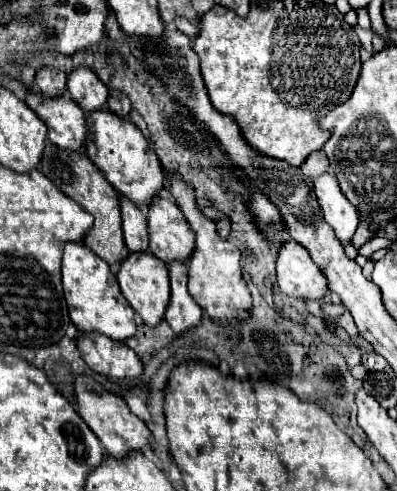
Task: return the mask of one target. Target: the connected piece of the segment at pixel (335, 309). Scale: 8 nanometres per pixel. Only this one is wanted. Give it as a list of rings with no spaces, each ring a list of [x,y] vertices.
[[[322,304],[322,310],[324,310],[326,318],[328,318],[328,326],[330,326],[330,328],[334,328],[332,320],[334,320],[334,318],[338,318],[338,316],[344,312],[344,306],[342,306],[342,304]]]

